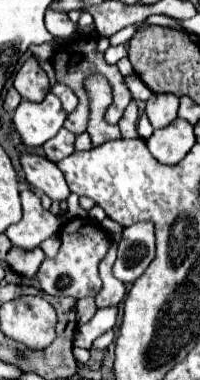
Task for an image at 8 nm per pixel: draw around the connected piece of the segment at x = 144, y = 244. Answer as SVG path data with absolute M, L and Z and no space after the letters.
M135 223L123 229L113 273L123 283L133 283L155 257L155 227L153 223Z

